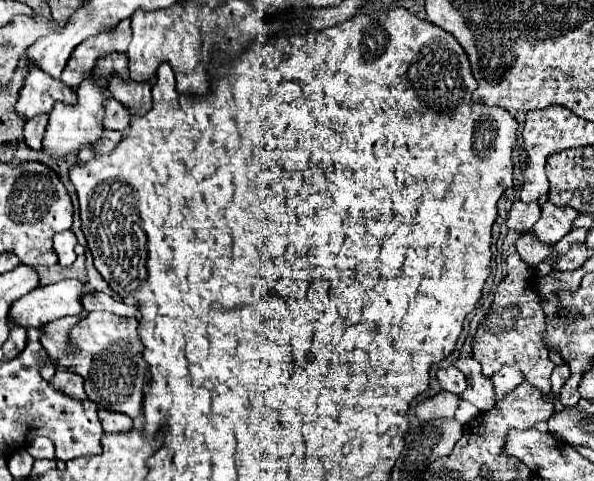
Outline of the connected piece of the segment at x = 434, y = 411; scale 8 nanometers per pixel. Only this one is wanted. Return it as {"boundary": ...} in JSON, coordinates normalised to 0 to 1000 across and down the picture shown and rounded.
{"boundary":[[[739,813],[732,825],[715,830],[705,846],[702,846],[702,867],[712,875],[726,875],[726,871],[742,871],[742,867],[763,867],[769,846],[773,846],[776,825],[763,821],[756,813]]]}

